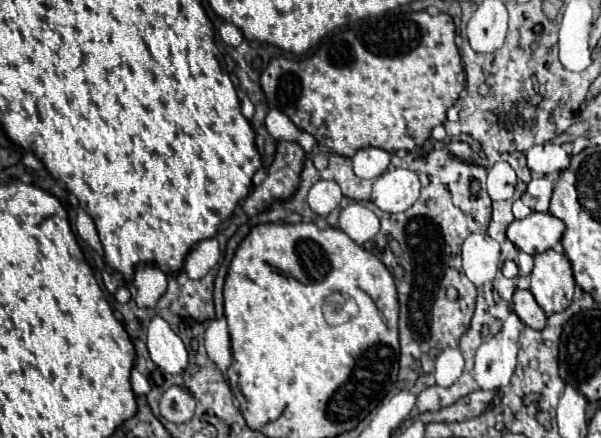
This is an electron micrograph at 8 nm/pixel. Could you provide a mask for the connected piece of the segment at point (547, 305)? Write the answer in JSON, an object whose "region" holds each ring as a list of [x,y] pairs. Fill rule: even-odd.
{"region":[[[547,250],[535,256],[535,268],[531,272],[531,292],[545,314],[563,312],[573,298],[575,278],[571,262],[565,254]]]}

